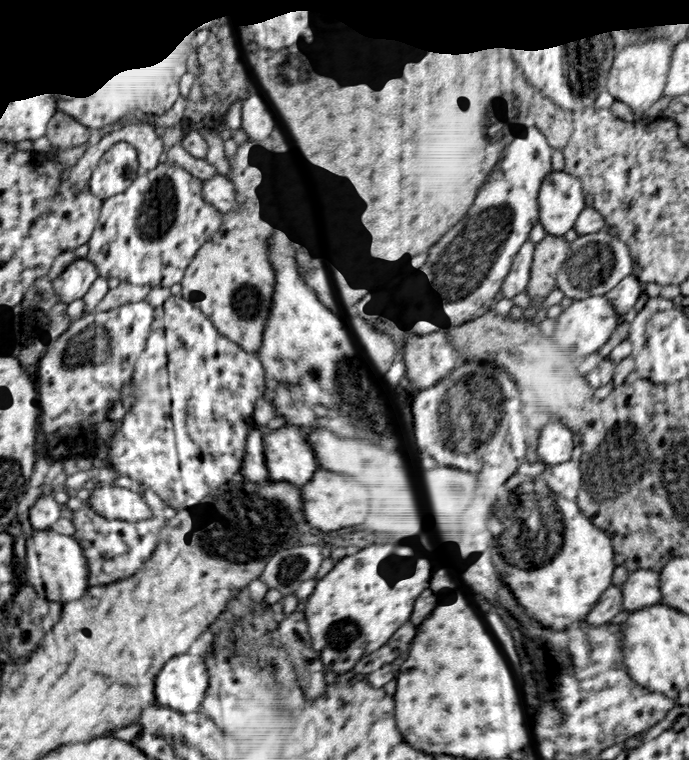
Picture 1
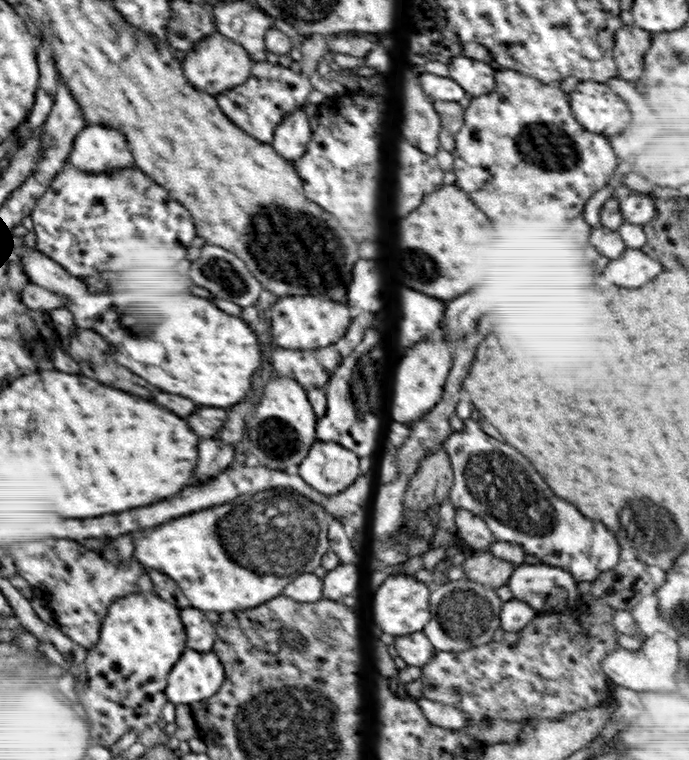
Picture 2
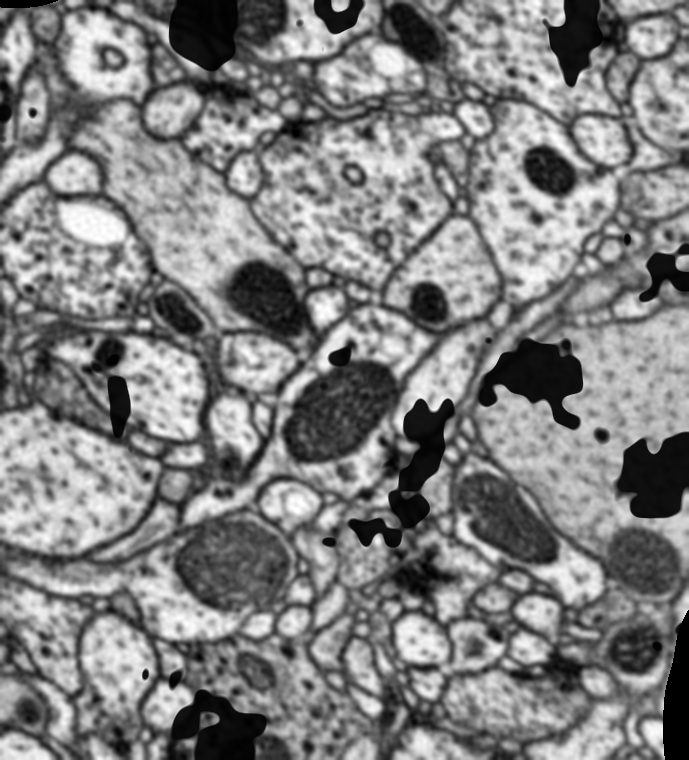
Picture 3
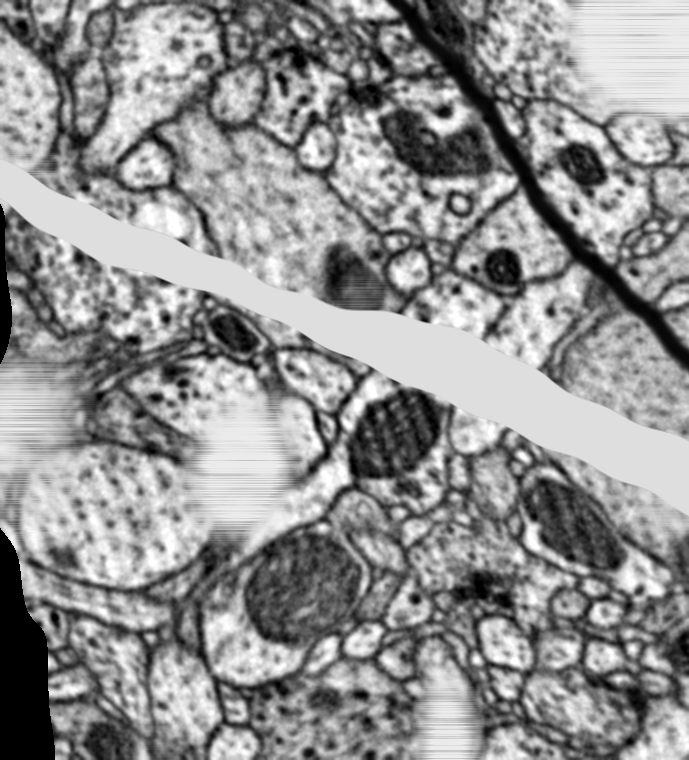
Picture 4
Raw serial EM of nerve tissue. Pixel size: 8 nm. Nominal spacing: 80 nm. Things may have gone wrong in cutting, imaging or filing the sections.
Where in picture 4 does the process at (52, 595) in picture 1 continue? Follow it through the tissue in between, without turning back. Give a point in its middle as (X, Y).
(236, 94)

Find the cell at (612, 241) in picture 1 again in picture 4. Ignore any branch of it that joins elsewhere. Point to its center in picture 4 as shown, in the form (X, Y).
(553, 651)

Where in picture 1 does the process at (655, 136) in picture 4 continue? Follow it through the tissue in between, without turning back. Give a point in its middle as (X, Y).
(116, 170)

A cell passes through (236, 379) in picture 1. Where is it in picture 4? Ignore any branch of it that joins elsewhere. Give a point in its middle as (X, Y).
(401, 185)

